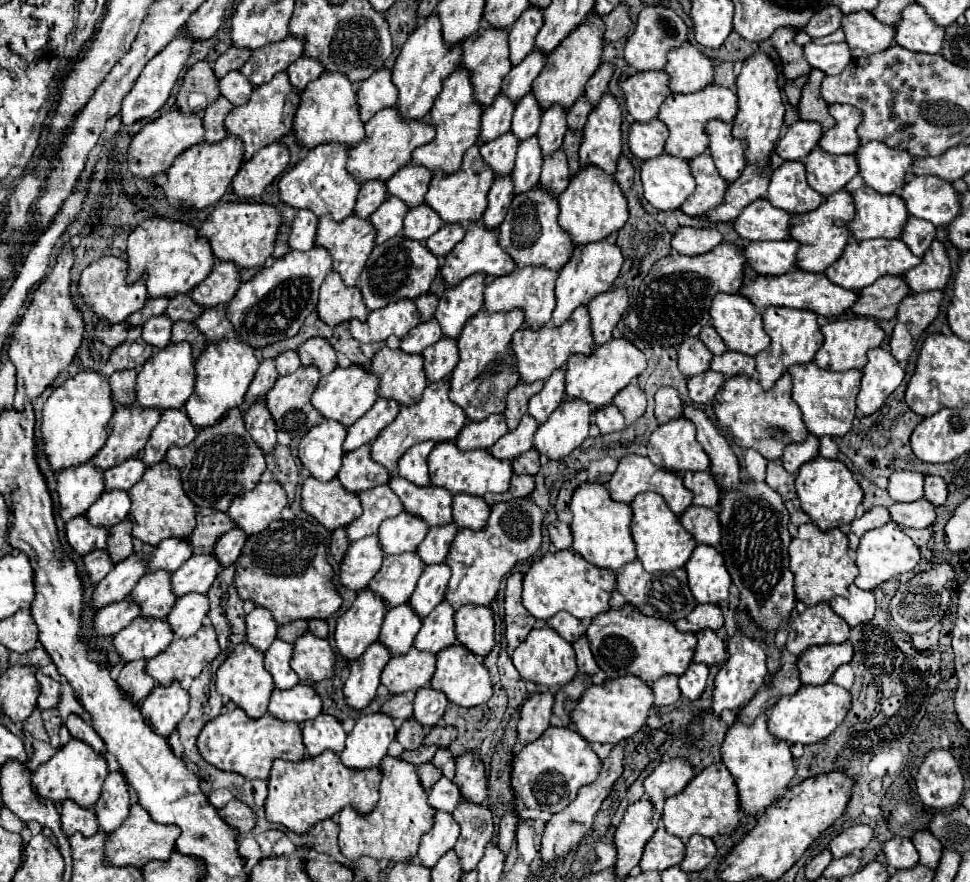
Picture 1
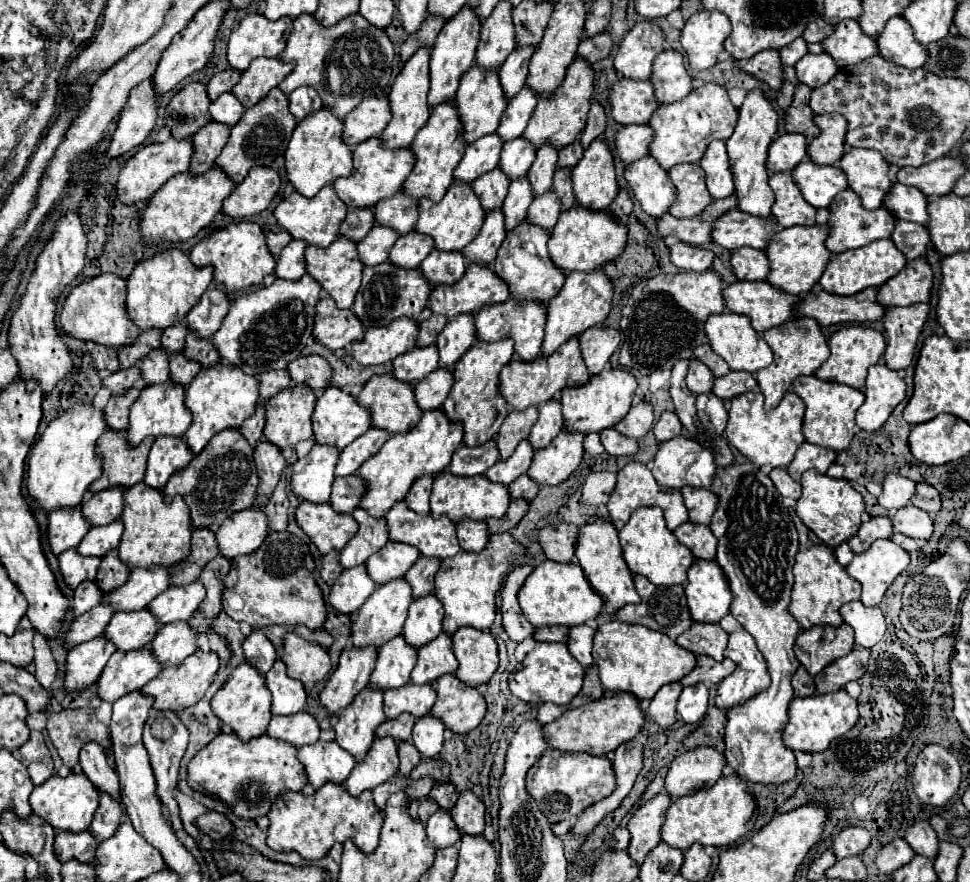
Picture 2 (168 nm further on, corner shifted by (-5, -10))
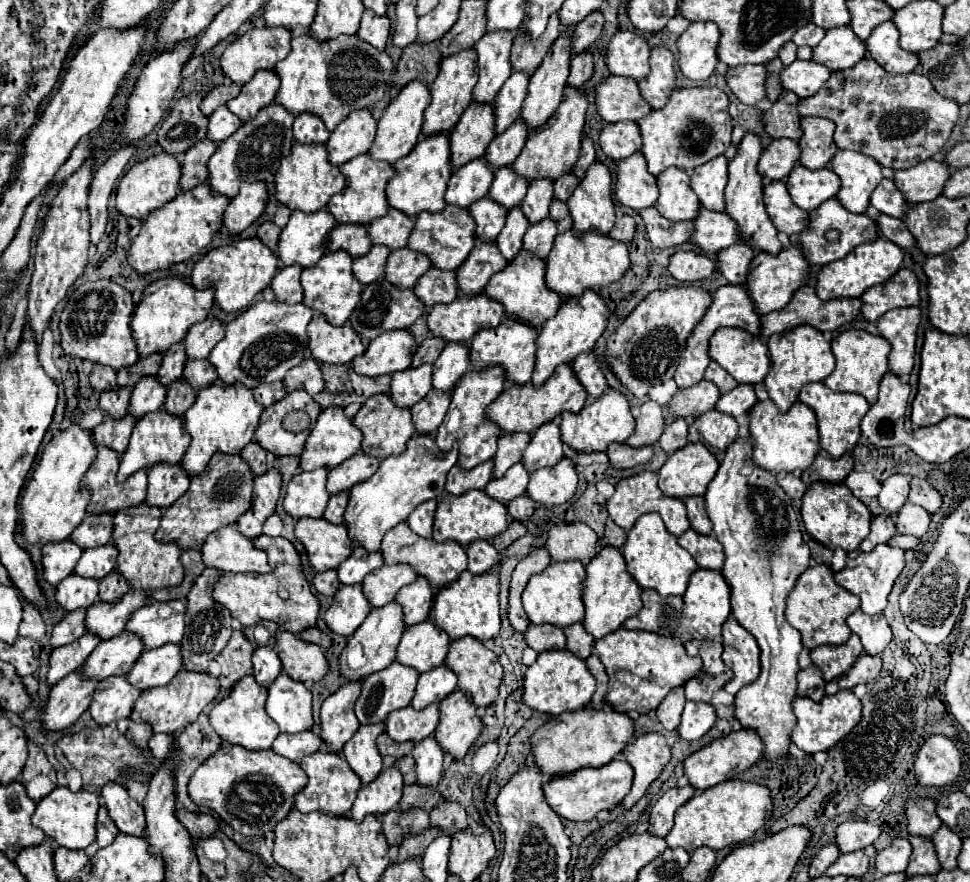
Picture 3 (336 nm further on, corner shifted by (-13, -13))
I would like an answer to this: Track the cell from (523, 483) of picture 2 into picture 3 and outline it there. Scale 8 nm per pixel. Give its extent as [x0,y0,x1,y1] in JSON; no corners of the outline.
[507,493,537,521]

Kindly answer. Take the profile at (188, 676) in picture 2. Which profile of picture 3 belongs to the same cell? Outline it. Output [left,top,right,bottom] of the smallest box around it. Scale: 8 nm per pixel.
[131,669,219,733]

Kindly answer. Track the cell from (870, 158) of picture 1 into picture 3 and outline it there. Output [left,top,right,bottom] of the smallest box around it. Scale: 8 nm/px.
[831,151,883,213]

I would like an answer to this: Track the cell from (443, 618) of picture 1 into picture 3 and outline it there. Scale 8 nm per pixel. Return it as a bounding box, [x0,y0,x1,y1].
[411,665,457,709]

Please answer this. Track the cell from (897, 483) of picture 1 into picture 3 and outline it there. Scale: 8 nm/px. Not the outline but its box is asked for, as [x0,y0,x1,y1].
[877,475,911,515]

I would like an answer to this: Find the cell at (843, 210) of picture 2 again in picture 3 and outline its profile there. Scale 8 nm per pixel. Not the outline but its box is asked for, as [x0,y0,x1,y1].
[797,197,879,265]

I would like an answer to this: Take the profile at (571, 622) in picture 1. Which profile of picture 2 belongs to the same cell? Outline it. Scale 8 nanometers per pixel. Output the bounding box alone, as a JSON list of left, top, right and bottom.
[533,626,569,642]

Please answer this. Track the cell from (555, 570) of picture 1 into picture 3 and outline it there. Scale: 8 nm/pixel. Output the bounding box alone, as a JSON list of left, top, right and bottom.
[523,561,587,627]

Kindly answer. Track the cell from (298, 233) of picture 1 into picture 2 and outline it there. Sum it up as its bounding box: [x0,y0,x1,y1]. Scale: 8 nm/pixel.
[273,240,307,280]

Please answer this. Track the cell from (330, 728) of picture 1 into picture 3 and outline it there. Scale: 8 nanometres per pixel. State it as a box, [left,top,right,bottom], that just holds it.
[293,751,361,815]

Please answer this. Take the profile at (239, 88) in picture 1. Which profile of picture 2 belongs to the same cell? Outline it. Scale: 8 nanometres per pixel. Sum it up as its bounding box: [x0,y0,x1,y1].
[209,92,243,126]

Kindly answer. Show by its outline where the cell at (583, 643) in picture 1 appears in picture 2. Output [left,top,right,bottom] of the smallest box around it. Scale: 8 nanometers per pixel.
[567,624,595,668]

